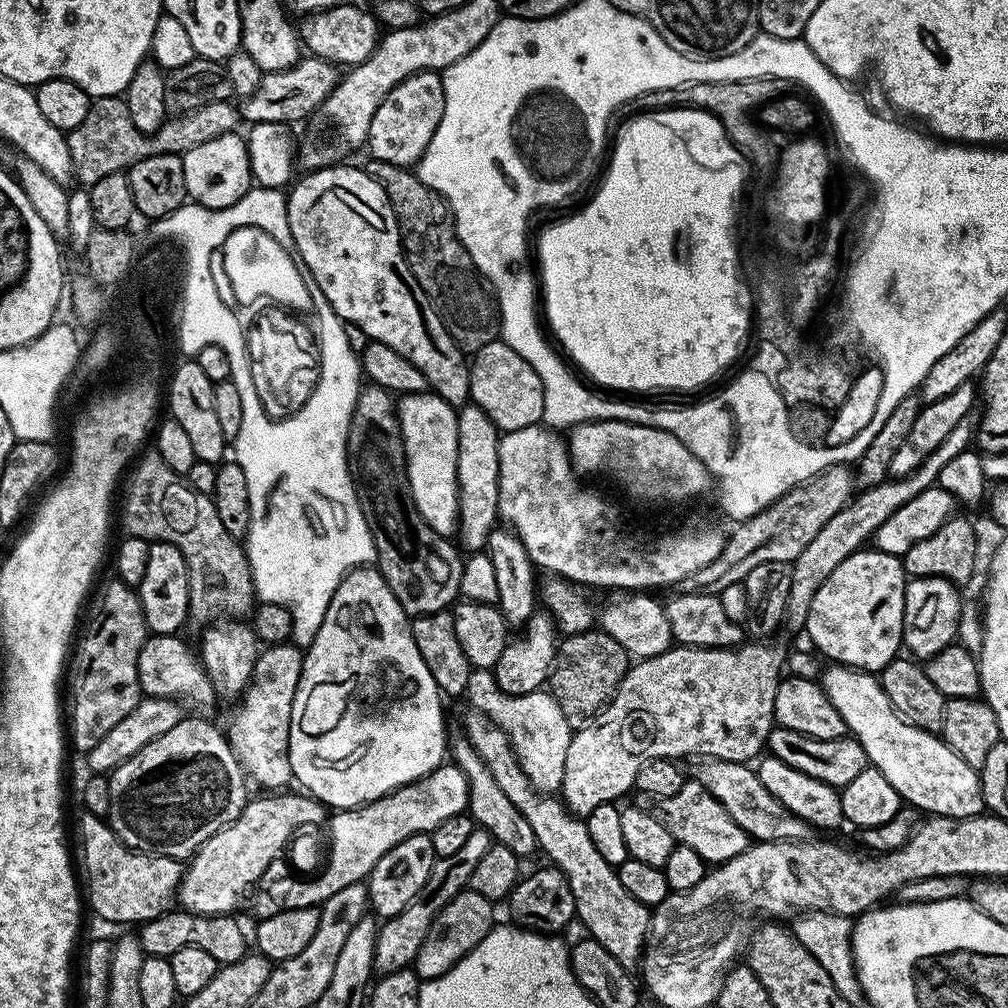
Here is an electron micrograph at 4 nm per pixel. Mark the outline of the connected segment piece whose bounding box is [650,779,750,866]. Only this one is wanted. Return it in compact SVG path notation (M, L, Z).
M689 779L682 790L678 790L678 794L655 801L650 811L658 818L658 822L662 822L662 826L666 826L666 830L670 830L677 844L698 850L698 854L709 865L719 866L730 858L738 858L738 854L750 846L750 837L742 830L742 826L738 826L738 822L734 822L734 818L730 818L730 814L726 814L726 806L722 806L722 802L718 802L718 798L714 798L714 794L710 794L710 790L703 788L696 780Z

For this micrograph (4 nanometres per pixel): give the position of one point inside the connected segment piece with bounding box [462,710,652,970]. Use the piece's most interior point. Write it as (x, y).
(619, 923)

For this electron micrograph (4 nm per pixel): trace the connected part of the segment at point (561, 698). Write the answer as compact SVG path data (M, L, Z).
M589 630L576 635L565 635L558 644L556 666L550 677L550 691L552 697L558 702L558 706L562 706L562 714L566 714L566 722L570 722L573 729L578 729L584 727L593 716L597 716L600 709L611 700L613 694L618 690L629 667L628 651L618 642L614 642L614 638L610 638L610 634L606 634L602 630Z

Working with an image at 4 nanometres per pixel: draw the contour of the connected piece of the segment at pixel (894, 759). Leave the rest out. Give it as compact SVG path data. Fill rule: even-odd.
M833 663L828 667L832 668L825 670L822 687L830 702L834 702L834 710L842 714L849 733L866 750L869 765L894 786L905 805L928 812L924 814L954 818L970 818L985 811L979 771L966 766L937 733L907 724L894 710L890 698L886 698L884 687L873 673L847 668L845 664Z

